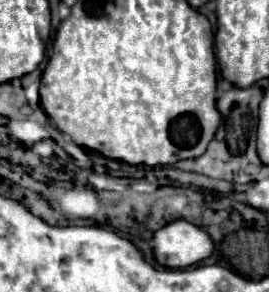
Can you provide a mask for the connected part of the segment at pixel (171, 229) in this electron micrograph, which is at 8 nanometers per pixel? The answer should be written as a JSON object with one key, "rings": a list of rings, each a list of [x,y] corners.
{"rings":[[[177,219],[155,233],[153,251],[161,265],[183,269],[211,257],[215,251],[215,241],[207,231]]]}

